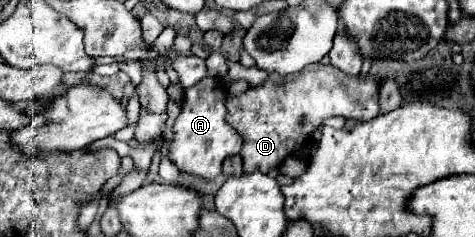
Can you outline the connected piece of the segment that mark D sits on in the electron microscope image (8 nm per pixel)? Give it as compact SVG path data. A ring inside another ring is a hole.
M313 64L293 76L269 74L261 86L251 86L239 96L227 98L227 120L243 134L243 170L259 168L263 174L279 168L281 162L299 150L311 134L331 116L371 120L379 110L379 80L373 76L345 76L331 64Z

